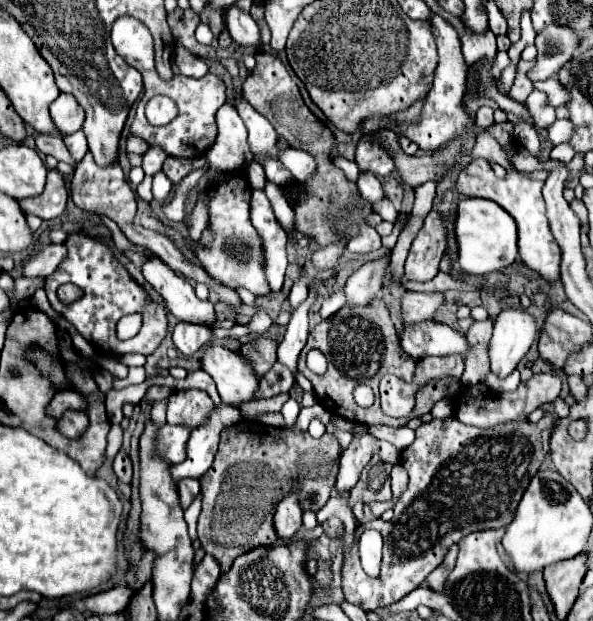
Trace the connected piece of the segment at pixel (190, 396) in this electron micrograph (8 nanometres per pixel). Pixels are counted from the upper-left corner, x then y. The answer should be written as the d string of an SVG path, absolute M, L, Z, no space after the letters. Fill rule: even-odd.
M188 389L188 391L174 391L168 397L168 425L184 425L190 431L208 423L214 403L206 391Z

